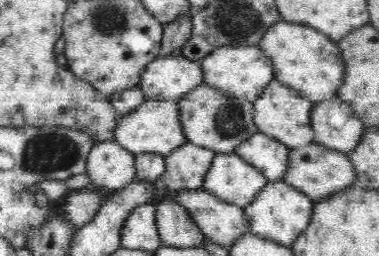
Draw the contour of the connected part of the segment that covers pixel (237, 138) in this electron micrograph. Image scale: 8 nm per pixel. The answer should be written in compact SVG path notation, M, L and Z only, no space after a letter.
M201 84L178 100L179 117L185 129L186 140L212 149L216 153L235 151L245 140L258 132L254 124L254 105L250 101L224 94L222 90Z

